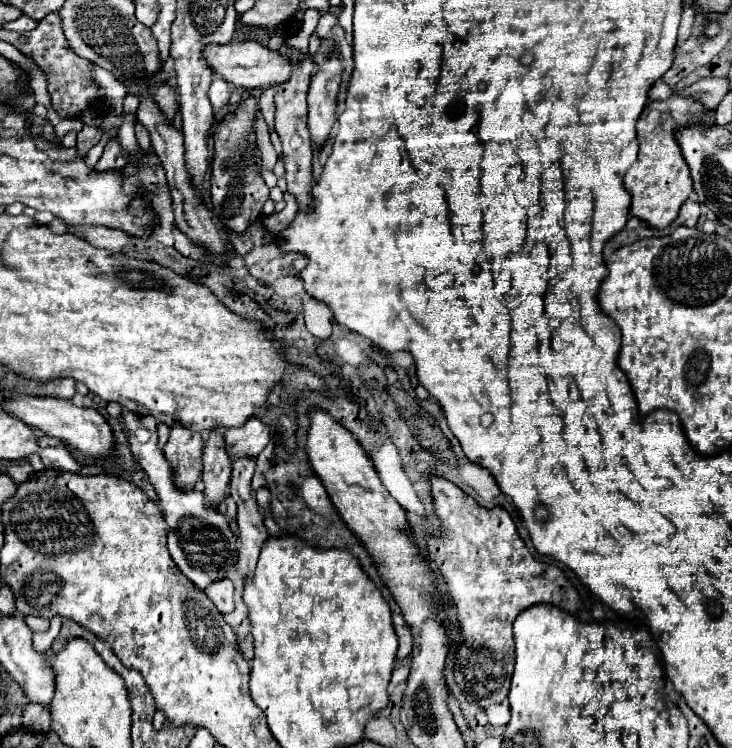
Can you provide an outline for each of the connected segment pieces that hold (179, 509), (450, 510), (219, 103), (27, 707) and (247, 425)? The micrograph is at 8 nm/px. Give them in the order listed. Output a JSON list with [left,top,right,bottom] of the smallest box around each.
[[122,412,238,590],[426,476,580,708],[208,76,230,110],[22,704,50,732],[224,418,270,456]]

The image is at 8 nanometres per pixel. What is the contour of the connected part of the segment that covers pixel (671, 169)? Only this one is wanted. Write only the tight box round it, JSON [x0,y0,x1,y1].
[624,94,716,228]

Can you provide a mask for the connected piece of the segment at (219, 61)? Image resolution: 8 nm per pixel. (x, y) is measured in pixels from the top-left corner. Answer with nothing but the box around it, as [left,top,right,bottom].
[202,40,290,88]

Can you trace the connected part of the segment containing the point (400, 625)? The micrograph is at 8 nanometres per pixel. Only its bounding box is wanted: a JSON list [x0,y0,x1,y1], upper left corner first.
[394,614,412,658]

